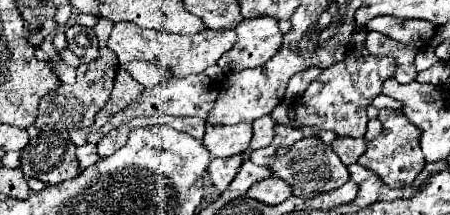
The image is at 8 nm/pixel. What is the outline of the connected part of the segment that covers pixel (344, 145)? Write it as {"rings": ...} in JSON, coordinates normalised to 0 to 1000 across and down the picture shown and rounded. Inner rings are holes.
{"rings":[[[747,637],[738,656],[738,693],[760,740],[764,767],[782,767],[813,702],[813,656],[809,647],[778,647],[778,637]]]}

